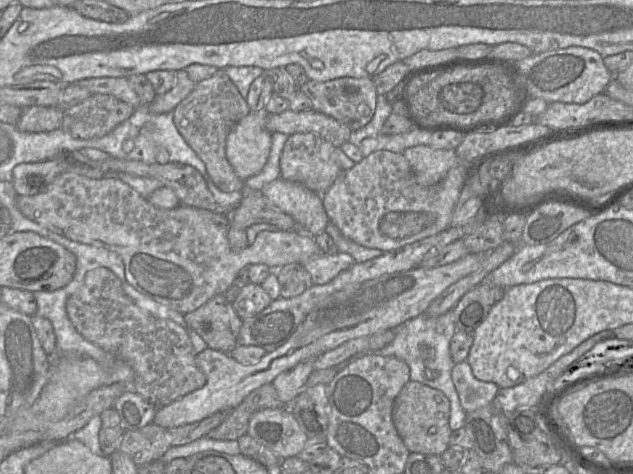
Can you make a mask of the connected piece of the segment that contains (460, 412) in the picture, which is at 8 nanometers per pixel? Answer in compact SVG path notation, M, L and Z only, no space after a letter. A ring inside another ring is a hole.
M453 310L437 317L426 313L410 319L395 328L394 340L385 347L373 350L369 355L395 357L404 361L410 369L410 380L442 391L450 403L449 427L455 431L465 426L466 412L463 410L452 381L451 373L455 365L450 353L450 341L457 331ZM426 368L436 371L438 377L431 380L425 375Z

